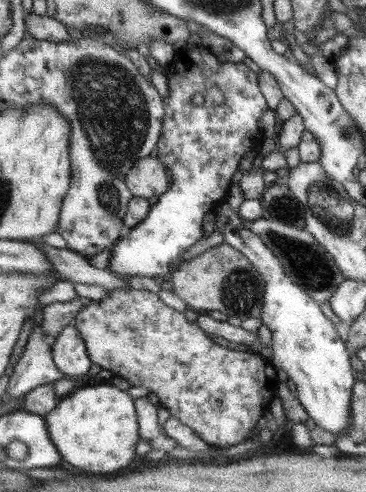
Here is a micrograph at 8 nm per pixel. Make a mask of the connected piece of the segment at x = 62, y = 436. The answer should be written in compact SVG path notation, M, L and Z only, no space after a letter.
M90 384L78 389L62 397L59 405L45 417L49 424L50 436L54 438L54 444L58 444L58 450L62 452L62 460L78 470L84 470L88 474L108 474L126 468L134 458L134 448L140 440L136 400L132 400L127 391L118 389L112 384Z

